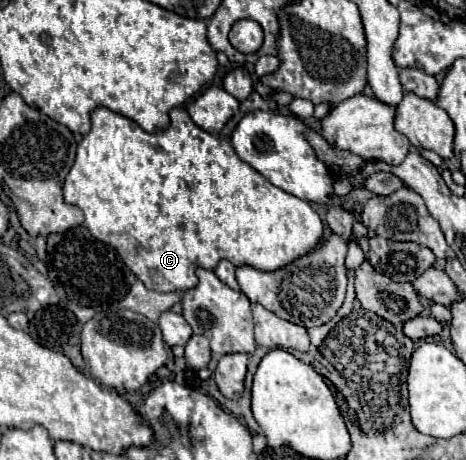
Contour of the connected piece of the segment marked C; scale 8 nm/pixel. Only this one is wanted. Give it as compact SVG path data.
M109 108L93 110L91 122L93 122L93 128L79 142L75 164L71 166L71 170L69 170L67 178L65 178L65 184L63 184L65 202L75 204L75 206L79 206L83 210L87 230L97 240L113 246L117 250L117 254L121 256L121 260L127 264L127 268L131 272L135 272L137 278L145 286L149 286L151 290L158 292L185 292L185 290L191 290L195 286L195 270L199 266L203 266L207 270L215 270L219 260L223 260L223 258L229 260L235 266L253 266L253 268L263 270L263 272L273 272L273 270L279 270L281 266L287 266L289 262L293 262L293 260L313 252L321 244L325 230L323 230L323 222L321 222L319 214L311 208L311 204L301 200L301 198L297 198L297 196L293 196L293 194L283 192L281 188L273 186L267 178L257 174L257 170L253 170L247 162L241 162L241 158L237 158L233 146L227 140L221 140L221 138L201 130L199 126L195 126L191 116L189 116L189 112L185 108L173 108L173 122L171 122L171 126L167 130L163 130L163 132L157 132L157 134L145 132L137 122L133 122L133 120L113 112Z

